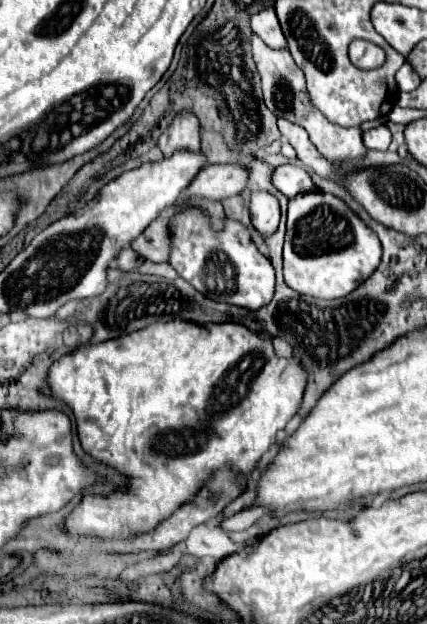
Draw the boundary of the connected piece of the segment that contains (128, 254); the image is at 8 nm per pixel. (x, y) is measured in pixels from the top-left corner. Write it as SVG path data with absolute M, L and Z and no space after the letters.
M126 247L126 249L122 251L122 255L118 255L118 257L116 257L118 267L120 267L120 269L124 269L124 271L140 267L140 265L142 265L142 261L144 261L144 259L142 259L140 255L134 255L134 249L132 249L132 247Z

